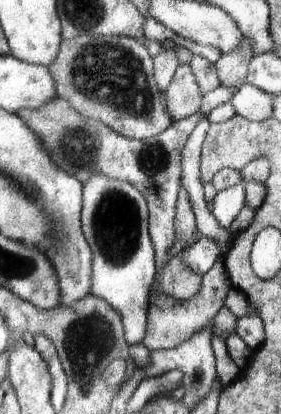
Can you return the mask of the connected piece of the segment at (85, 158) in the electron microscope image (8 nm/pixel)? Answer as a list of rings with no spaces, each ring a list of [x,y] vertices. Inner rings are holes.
[[[59,96],[41,108],[21,109],[16,115],[40,137],[52,161],[60,169],[77,177],[82,184],[87,183],[94,174],[101,173],[140,189],[147,198],[147,223],[155,246],[156,269],[160,276],[162,269],[171,260],[168,252],[175,240],[176,204],[182,186],[181,151],[189,134],[205,114],[199,111],[187,119],[175,121],[160,135],[149,139],[130,139],[101,121],[81,116],[68,101]]]

